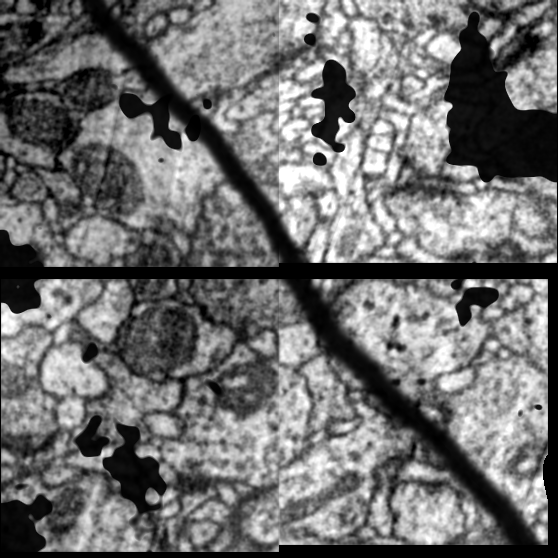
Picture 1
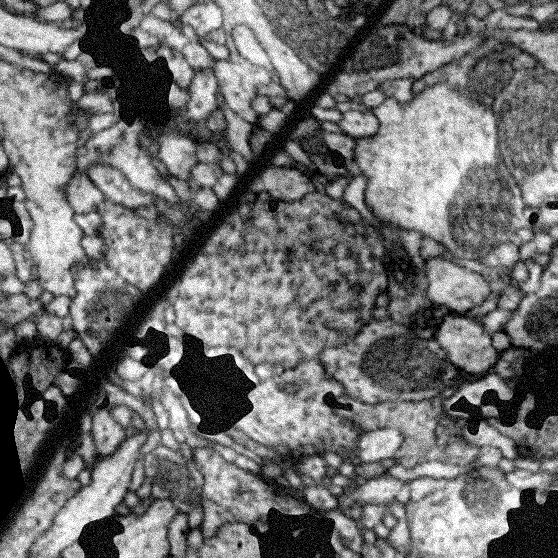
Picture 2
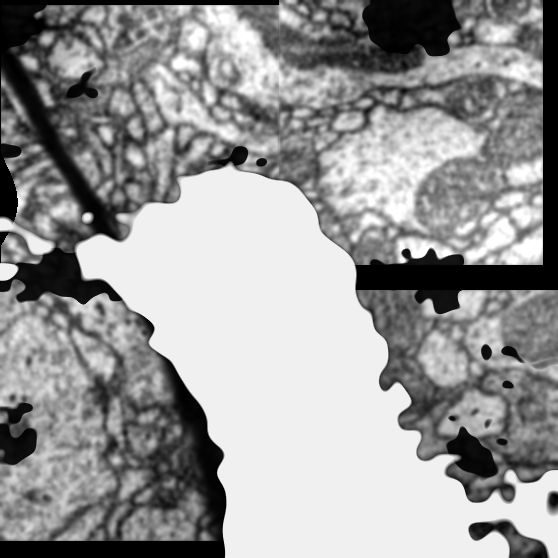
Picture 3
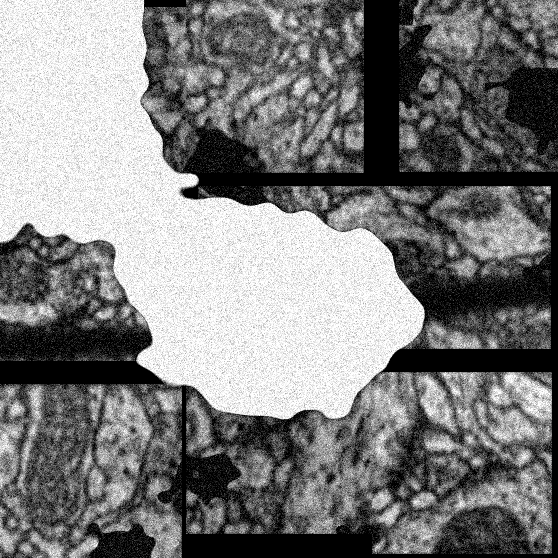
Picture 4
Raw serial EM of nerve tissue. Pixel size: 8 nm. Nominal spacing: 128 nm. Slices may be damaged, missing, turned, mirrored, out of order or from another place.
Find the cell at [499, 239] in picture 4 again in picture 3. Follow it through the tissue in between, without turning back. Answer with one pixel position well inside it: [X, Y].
[531, 136]

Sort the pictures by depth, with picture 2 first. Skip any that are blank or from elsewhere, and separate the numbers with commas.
2, 3, 1, 4

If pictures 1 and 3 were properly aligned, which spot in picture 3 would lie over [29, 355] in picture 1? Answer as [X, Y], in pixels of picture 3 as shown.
[519, 401]

